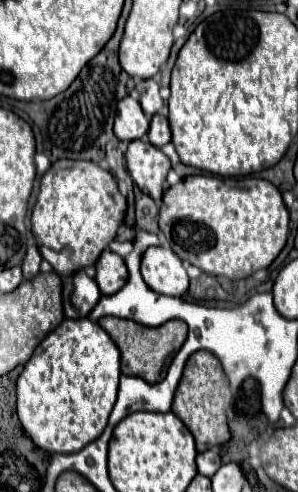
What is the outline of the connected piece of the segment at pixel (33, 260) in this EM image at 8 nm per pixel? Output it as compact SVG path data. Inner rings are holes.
M31 247L27 251L27 255L25 255L25 259L23 259L23 265L21 265L23 267L23 275L25 275L27 281L33 279L39 273L39 265L41 265L41 255L39 255L39 251L35 247Z

